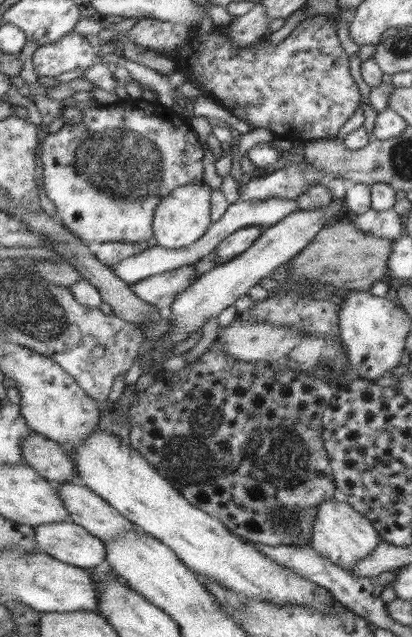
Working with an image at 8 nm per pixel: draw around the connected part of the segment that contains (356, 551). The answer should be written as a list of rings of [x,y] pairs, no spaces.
[[[342,498],[320,502],[314,510],[316,513],[311,525],[308,546],[342,569],[350,572],[350,568],[361,557],[369,554],[380,541],[371,523],[362,514],[353,510]]]

